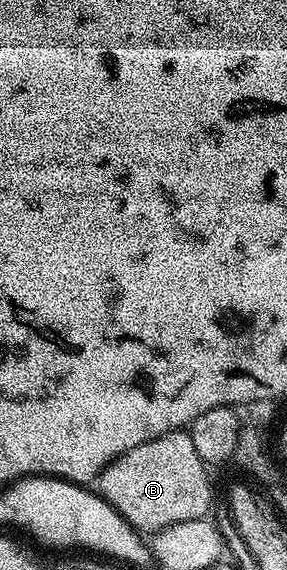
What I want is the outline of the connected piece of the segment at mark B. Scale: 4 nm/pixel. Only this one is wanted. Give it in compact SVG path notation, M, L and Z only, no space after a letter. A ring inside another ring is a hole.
M186 430L170 431L155 439L145 441L145 445L137 445L137 449L129 449L121 457L114 459L100 473L97 480L97 491L112 509L139 533L164 531L169 525L177 525L181 521L193 521L204 518L211 507L211 483L207 480L208 464L193 449L193 441Z

